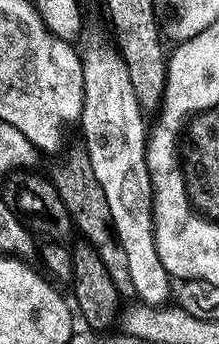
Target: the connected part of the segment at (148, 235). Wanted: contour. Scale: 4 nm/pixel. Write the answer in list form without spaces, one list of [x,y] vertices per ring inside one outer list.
[[[96,37],[90,38],[84,49],[82,47],[83,79],[86,82],[84,95],[83,117],[80,120],[80,132],[84,137],[84,153],[89,157],[100,182],[113,219],[113,225],[122,247],[126,251],[130,266],[130,275],[134,283],[137,300],[141,304],[161,308],[172,297],[174,285],[172,278],[162,266],[158,255],[155,222],[155,193],[152,187],[152,177],[149,175],[147,158],[148,123],[144,121],[144,110],[138,103],[137,93],[134,91],[133,80],[123,56],[115,46],[106,45],[105,41]]]

